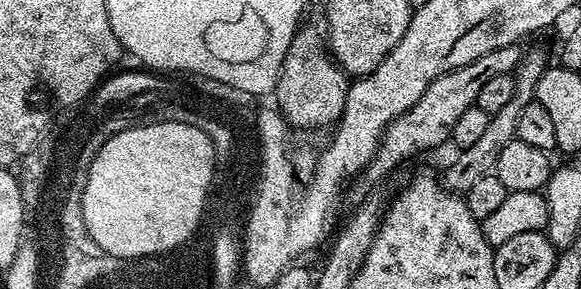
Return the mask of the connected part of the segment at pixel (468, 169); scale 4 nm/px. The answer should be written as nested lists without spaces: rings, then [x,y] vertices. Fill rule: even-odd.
[[[531,50],[522,55],[519,60],[519,66],[514,72],[515,79],[515,95],[513,100],[509,100],[509,104],[505,104],[505,108],[501,108],[501,112],[491,115],[489,124],[485,127],[485,133],[481,135],[481,140],[462,147],[458,151],[459,155],[452,160],[447,166],[447,171],[441,174],[441,181],[452,194],[466,196],[469,188],[473,188],[476,180],[481,180],[481,176],[489,176],[493,173],[497,164],[497,156],[501,156],[505,144],[509,144],[515,139],[517,132],[517,116],[521,116],[521,108],[525,108],[525,104],[529,104],[535,97],[535,89],[537,88],[537,80],[541,80],[541,76],[547,70],[549,59],[543,50]]]

